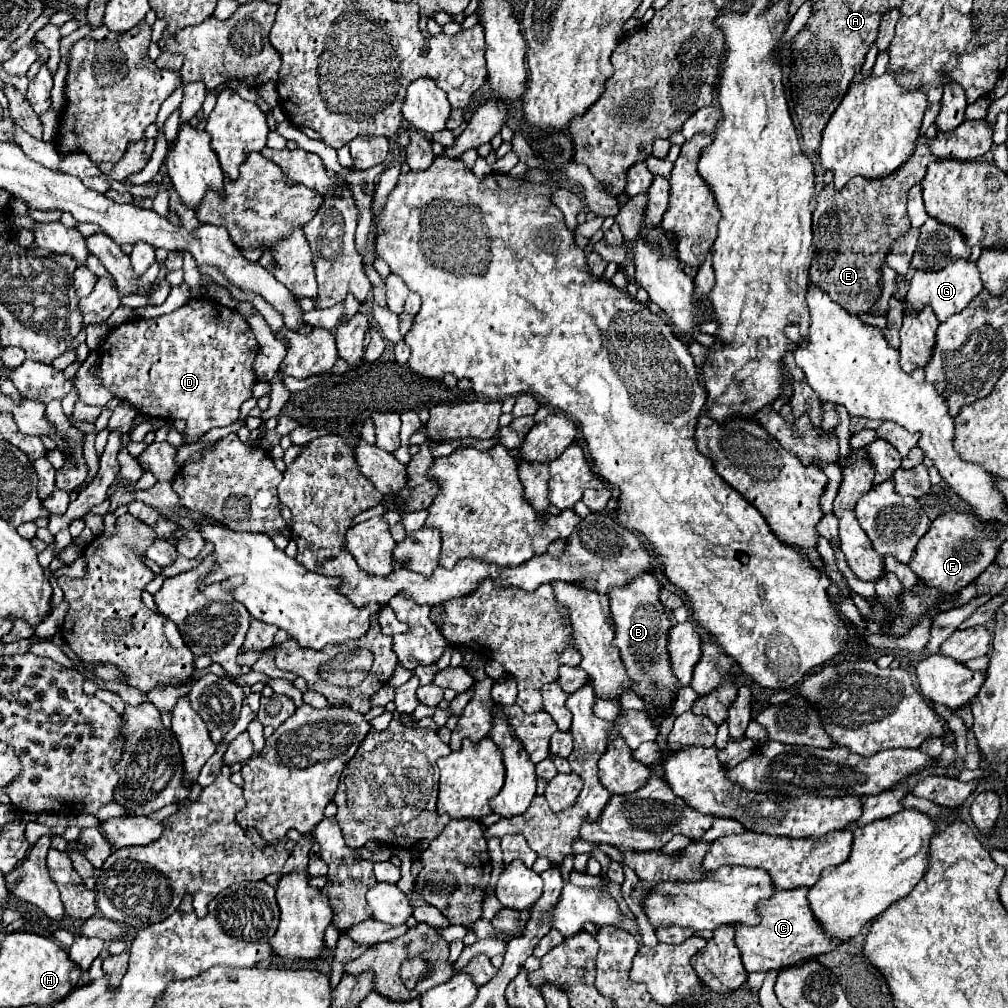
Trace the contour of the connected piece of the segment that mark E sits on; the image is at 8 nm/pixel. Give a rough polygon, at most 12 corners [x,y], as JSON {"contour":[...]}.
{"contour":[[937,157],[823,187],[809,283],[871,313],[909,229],[907,191]]}

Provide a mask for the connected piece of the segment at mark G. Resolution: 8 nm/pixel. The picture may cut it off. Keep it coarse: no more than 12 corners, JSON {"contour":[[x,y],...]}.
{"contour":[[965,259],[915,271],[907,309],[931,307],[943,323],[983,289]]}

